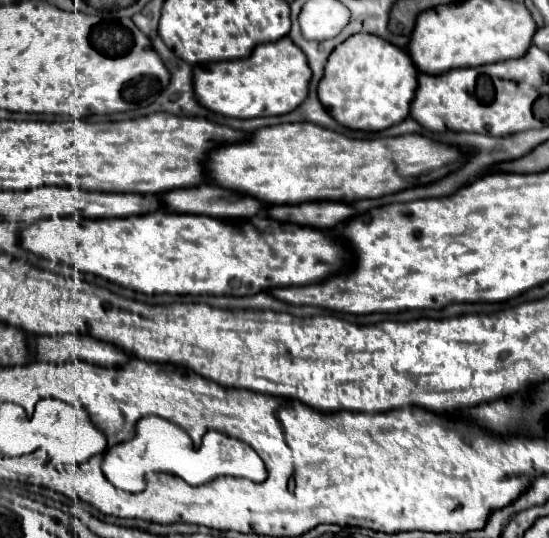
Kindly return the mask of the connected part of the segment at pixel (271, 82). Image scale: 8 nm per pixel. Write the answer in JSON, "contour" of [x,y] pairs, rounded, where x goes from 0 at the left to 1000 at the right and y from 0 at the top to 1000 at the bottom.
{"contour":[[[525,72],[470,84],[455,106],[397,113],[353,125],[353,177],[361,191],[390,210],[430,221],[517,214],[536,206],[561,177],[565,125],[554,99]]]}

